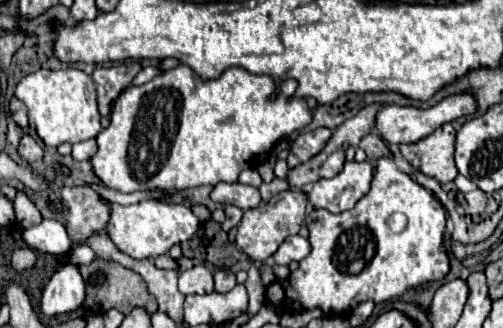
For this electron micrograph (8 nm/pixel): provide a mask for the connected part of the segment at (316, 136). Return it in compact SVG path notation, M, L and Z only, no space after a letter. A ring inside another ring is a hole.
M317 128L313 132L299 134L297 140L293 142L291 154L287 158L289 168L295 168L295 166L311 160L315 154L319 154L323 150L323 146L329 142L329 138L331 138L331 130L327 130L327 128Z

